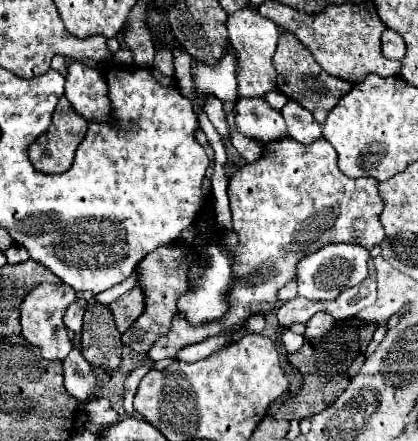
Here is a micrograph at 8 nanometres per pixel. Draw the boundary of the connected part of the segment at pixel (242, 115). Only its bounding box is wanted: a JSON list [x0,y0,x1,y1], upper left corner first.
[234,98,286,142]

